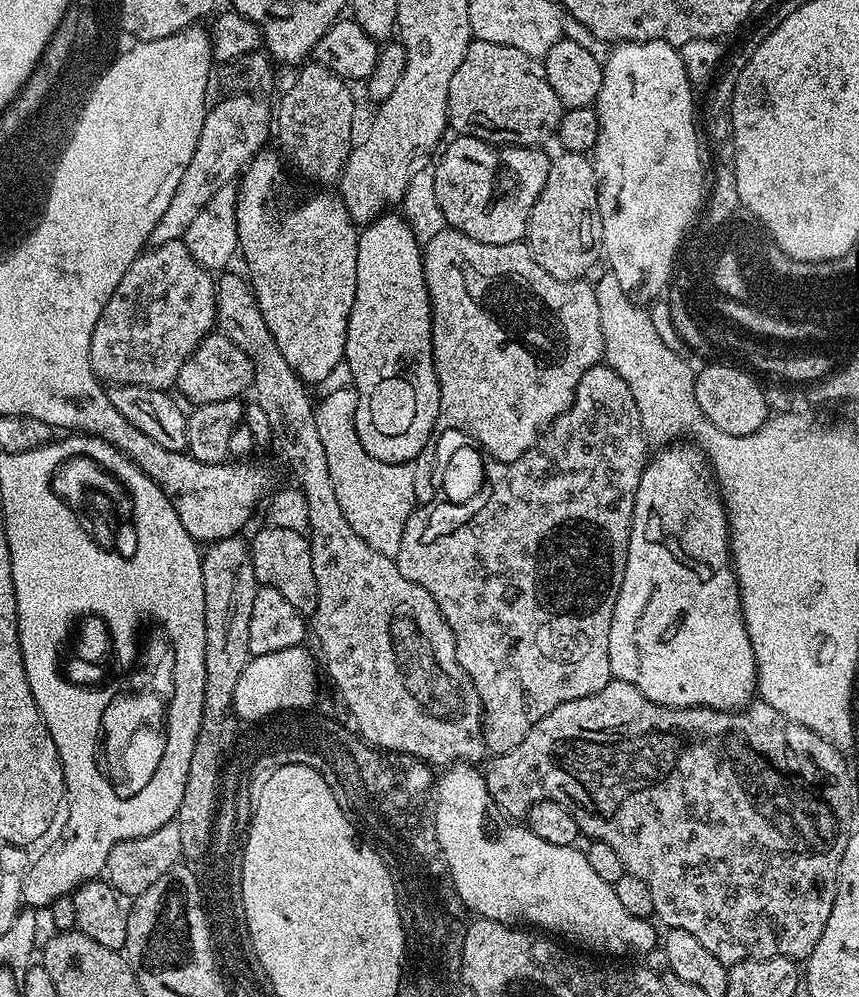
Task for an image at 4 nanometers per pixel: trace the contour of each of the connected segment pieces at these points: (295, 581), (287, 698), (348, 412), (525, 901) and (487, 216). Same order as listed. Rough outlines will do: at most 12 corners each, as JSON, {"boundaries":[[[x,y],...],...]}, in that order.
{"boundaries":[[[295,528],[250,540],[254,574],[315,617],[312,545]],[[301,646],[252,656],[235,715],[313,707],[318,660]],[[356,389],[315,405],[346,522],[395,558],[417,507],[416,468],[356,433]],[[463,762],[434,784],[461,904],[609,957],[657,947],[579,847],[501,812]],[[460,134],[439,153],[445,221],[487,244],[525,239],[552,160]]]}

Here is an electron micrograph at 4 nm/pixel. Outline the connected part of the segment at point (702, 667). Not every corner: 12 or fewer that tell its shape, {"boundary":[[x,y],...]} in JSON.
{"boundary":[[704,453],[638,486],[610,666],[668,708],[757,691]]}

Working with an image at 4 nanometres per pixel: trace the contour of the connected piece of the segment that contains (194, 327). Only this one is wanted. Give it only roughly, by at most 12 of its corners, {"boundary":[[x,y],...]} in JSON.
{"boundary":[[183,239],[141,251],[90,362],[171,389],[217,327],[216,280]]}

